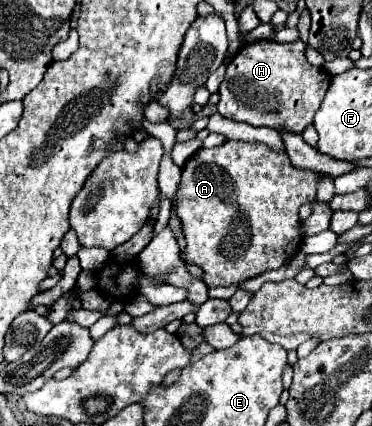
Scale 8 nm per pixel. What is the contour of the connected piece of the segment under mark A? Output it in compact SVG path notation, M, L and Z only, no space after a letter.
M226 141L212 149L200 149L184 167L176 193L176 215L184 227L186 247L182 259L202 269L206 287L240 285L242 281L282 267L302 245L298 209L316 199L316 183L324 173L292 167L286 151L276 151L264 143Z

